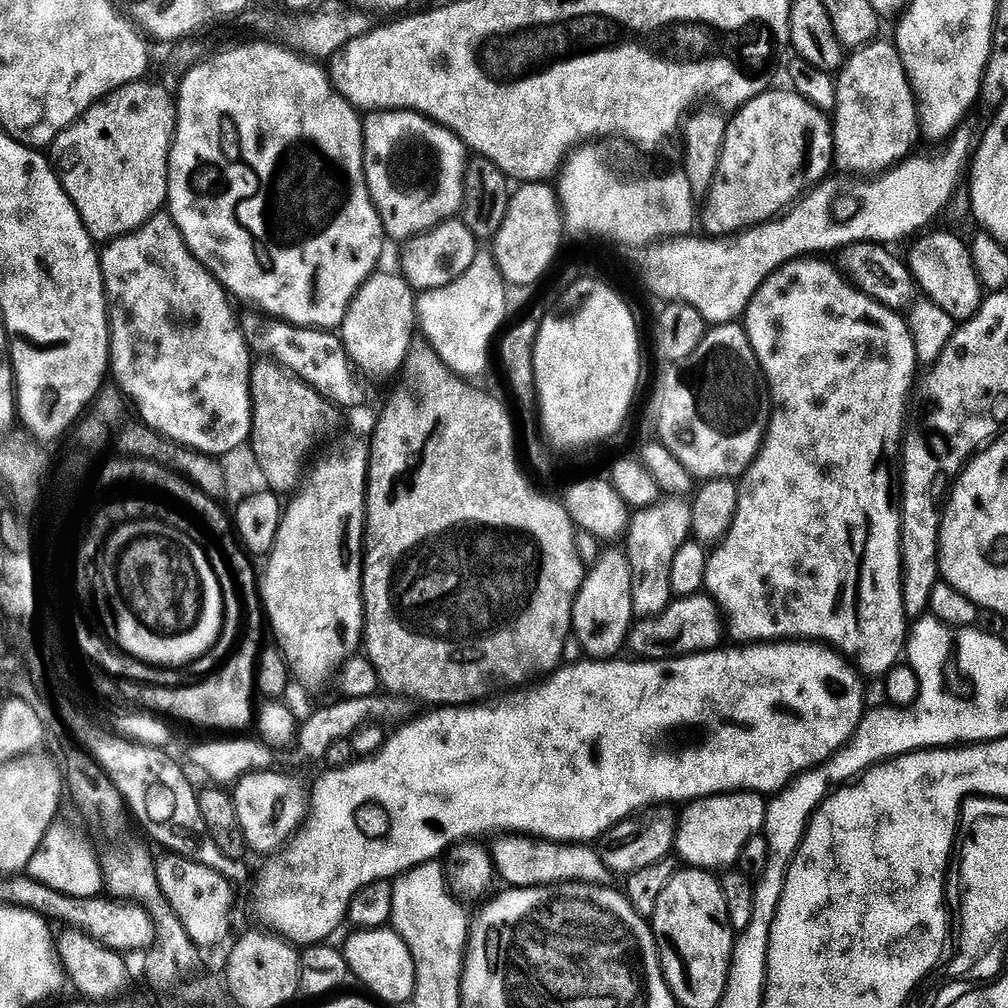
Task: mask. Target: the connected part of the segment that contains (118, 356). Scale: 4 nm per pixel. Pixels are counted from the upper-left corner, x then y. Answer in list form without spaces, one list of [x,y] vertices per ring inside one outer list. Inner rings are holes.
[[[157,214],[145,222],[141,228],[118,236],[107,245],[108,249],[100,252],[100,269],[104,275],[104,292],[108,296],[108,323],[110,325],[110,376],[115,387],[123,392],[134,405],[135,411],[148,428],[153,428],[165,441],[181,448],[192,449],[204,453],[211,458],[224,458],[228,452],[236,452],[249,443],[252,434],[252,377],[253,353],[250,351],[250,340],[244,337],[240,324],[236,321],[236,312],[232,309],[233,301],[229,293],[216,281],[215,276],[188,248],[182,238],[178,226],[172,221],[171,215]]]

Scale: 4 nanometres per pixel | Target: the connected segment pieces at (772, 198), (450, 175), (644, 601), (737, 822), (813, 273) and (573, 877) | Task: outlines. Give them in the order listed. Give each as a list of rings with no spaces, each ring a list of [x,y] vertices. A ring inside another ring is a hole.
[[[796,91],[763,92],[761,96],[755,96],[750,102],[735,109],[733,116],[727,121],[712,188],[702,204],[703,231],[712,238],[731,236],[745,228],[752,228],[755,224],[762,224],[765,220],[779,217],[805,192],[821,183],[831,173],[828,171],[833,171],[834,168],[833,121]]]
[[[377,110],[363,117],[364,173],[384,231],[397,242],[418,236],[444,220],[459,217],[464,202],[464,169],[470,159],[464,143],[451,130],[418,112]]]
[[[666,496],[646,508],[637,509],[629,519],[626,550],[631,564],[632,615],[637,619],[658,616],[671,604],[674,593],[670,571],[674,555],[691,537],[692,505],[685,497]]]
[[[724,792],[721,796],[691,801],[679,813],[675,855],[681,861],[684,859],[683,863],[690,868],[731,869],[739,861],[747,843],[763,833],[768,805],[769,801],[758,792]]]
[[[801,258],[783,264],[777,272],[770,274],[770,278],[766,278],[766,282],[762,282],[758,294],[754,294],[750,306],[744,311],[742,327],[750,338],[760,369],[764,371],[772,410],[764,444],[755,462],[739,481],[740,497],[734,522],[719,545],[711,549],[704,588],[722,613],[727,635],[729,632],[736,639],[733,641],[744,646],[761,642],[823,642],[847,657],[865,677],[883,678],[901,663],[910,635],[910,617],[902,602],[900,509],[897,501],[892,501],[892,463],[898,460],[898,441],[906,428],[904,407],[908,404],[908,391],[912,388],[918,361],[907,319],[872,300],[865,292],[859,292],[835,263],[827,264],[824,260],[827,259]]]
[[[508,834],[497,839],[494,846],[491,845],[491,860],[494,862],[495,873],[502,878],[509,887],[537,888],[560,886],[562,882],[588,882],[590,886],[598,886],[605,883],[608,877],[608,869],[597,851],[590,850],[588,844],[557,844],[553,841],[544,841],[539,837],[525,837],[520,834]]]

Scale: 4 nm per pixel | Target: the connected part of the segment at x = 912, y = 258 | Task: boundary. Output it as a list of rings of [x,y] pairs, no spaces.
[[[929,231],[921,235],[915,241],[917,244],[913,246],[912,253],[906,256],[906,260],[911,267],[912,275],[916,277],[919,291],[923,295],[925,292],[928,295],[925,297],[931,303],[946,310],[946,314],[950,314],[950,318],[954,318],[957,322],[972,320],[974,314],[978,314],[981,304],[984,303],[986,293],[974,270],[974,260],[969,245],[965,241],[963,244],[955,236],[955,231],[944,231],[946,232]]]

